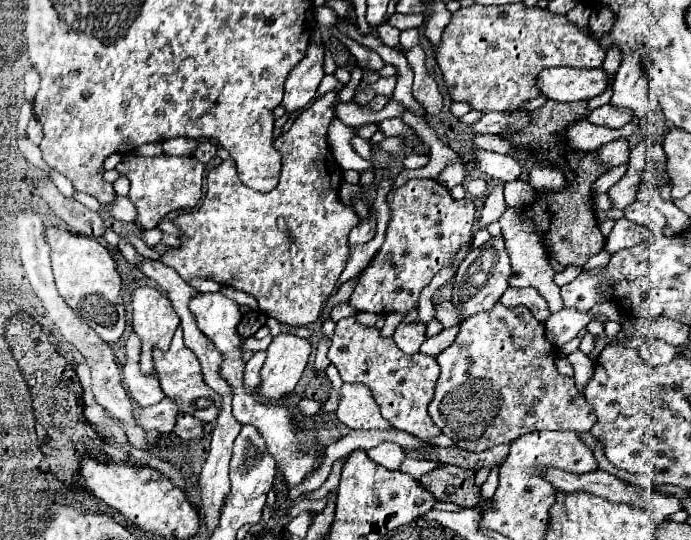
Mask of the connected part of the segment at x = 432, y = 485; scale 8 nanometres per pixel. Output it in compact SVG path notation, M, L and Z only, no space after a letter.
M439 466L417 478L417 482L439 502L453 502L463 508L473 508L481 504L481 508L487 510L491 500L481 498L479 488L473 484L473 480L473 470L463 470L457 466Z

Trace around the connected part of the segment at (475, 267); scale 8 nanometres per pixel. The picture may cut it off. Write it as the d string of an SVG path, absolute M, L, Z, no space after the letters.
M491 238L481 248L471 248L469 256L459 264L455 280L453 280L453 294L451 302L461 312L461 322L477 312L489 312L508 287L509 256L505 252L503 238Z

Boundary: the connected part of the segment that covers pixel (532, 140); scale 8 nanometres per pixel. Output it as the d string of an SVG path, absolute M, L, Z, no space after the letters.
M547 100L541 108L529 112L529 124L523 130L513 132L503 132L501 136L505 140L509 140L515 148L527 150L527 158L521 158L517 154L513 154L513 158L521 164L521 176L519 180L529 182L529 170L533 166L533 158L545 166L555 166L563 172L565 176L565 188L563 190L545 190L545 192L535 192L535 198L525 204L523 212L521 212L521 220L527 220L535 226L535 232L541 236L545 250L549 254L549 258L553 258L555 262L559 262L561 266L585 266L585 262L599 254L605 246L605 236L599 232L599 222L595 216L595 208L593 208L593 192L591 186L593 182L605 174L609 168L603 166L597 160L597 152L581 152L571 148L565 138L563 132L575 124L577 120L583 120L589 114L587 110L587 100L583 102L553 102Z

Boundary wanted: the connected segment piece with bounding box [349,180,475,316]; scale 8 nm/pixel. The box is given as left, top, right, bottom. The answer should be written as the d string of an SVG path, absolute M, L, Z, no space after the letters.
M407 180L401 188L389 192L387 206L391 210L391 220L385 230L385 242L379 248L373 262L359 274L359 282L353 290L349 304L359 312L377 312L377 314L397 312L405 316L409 310L417 306L419 294L431 282L431 278L441 268L445 268L455 258L455 254L471 240L475 206L469 200L453 200L449 196L449 190L441 186L437 180Z

